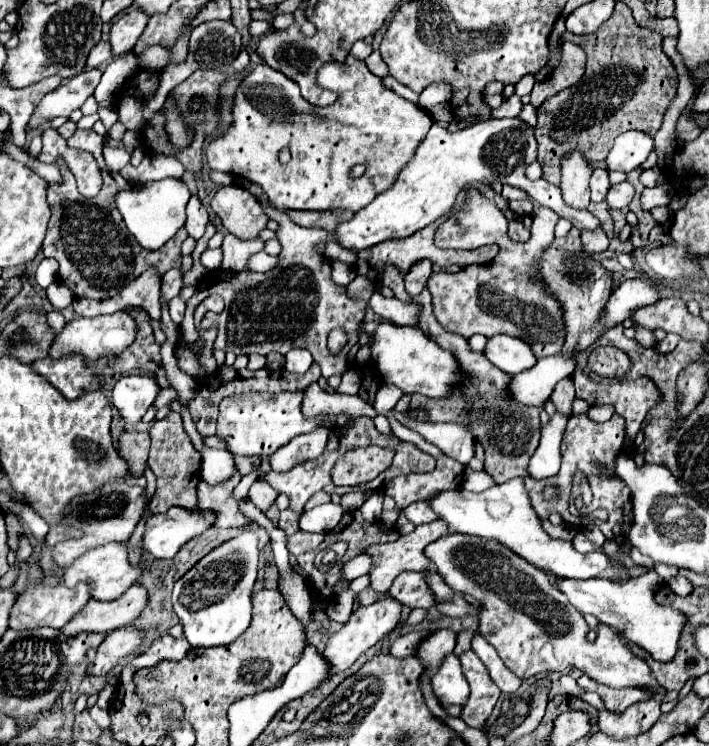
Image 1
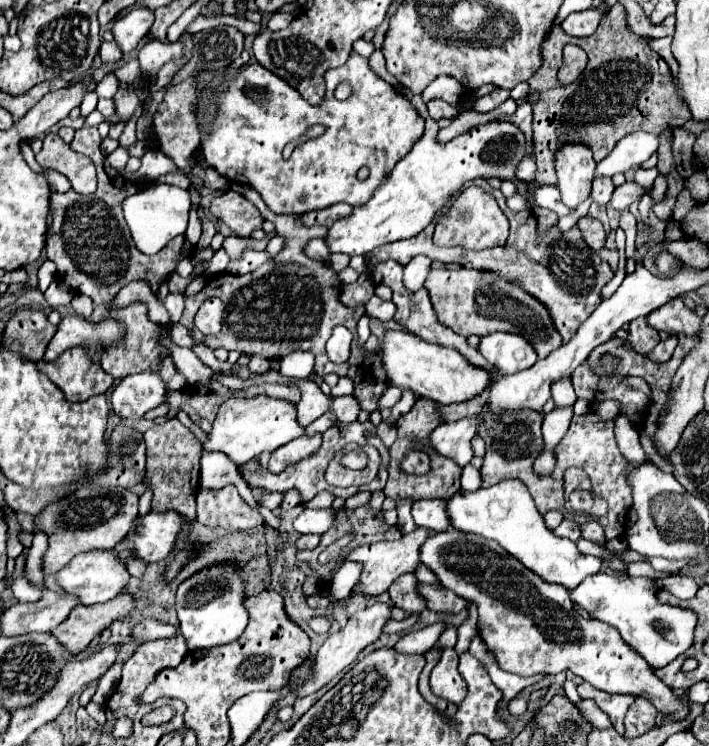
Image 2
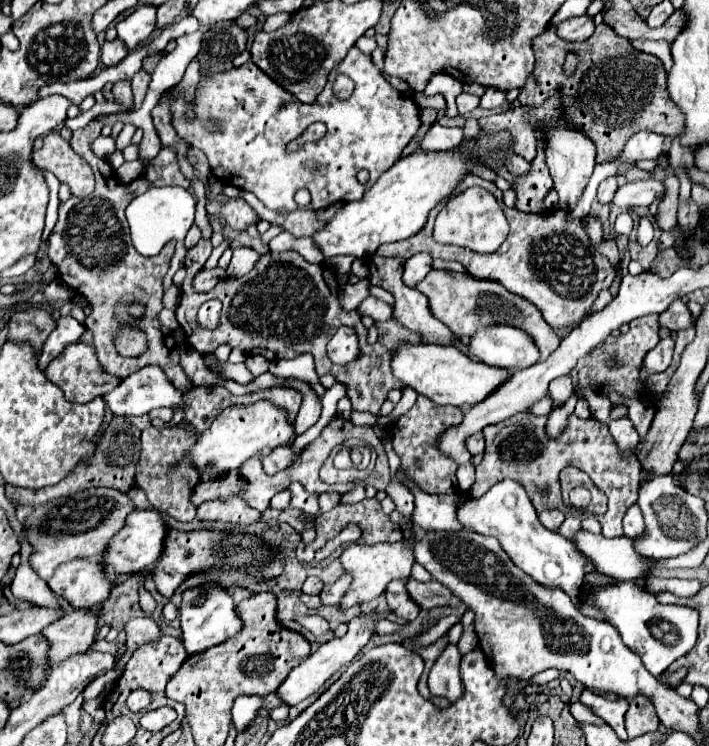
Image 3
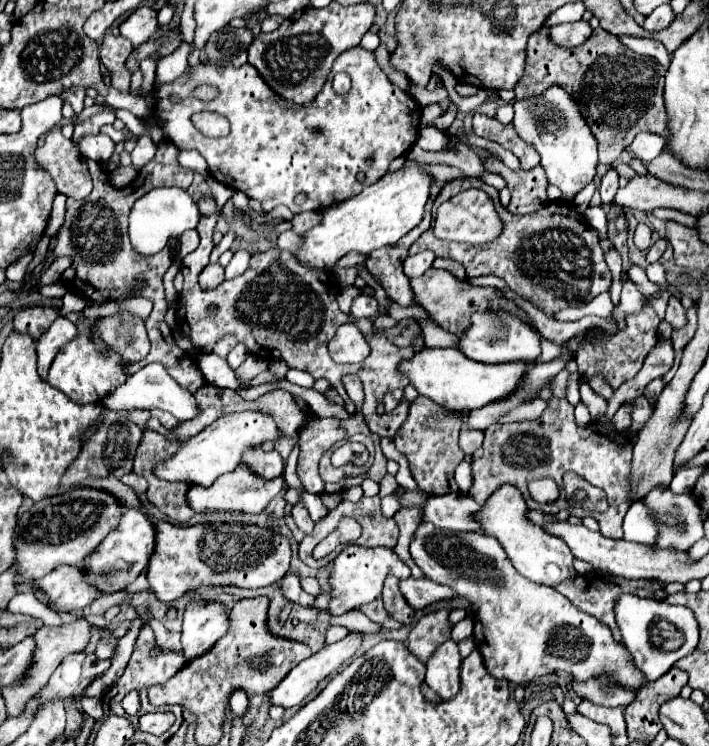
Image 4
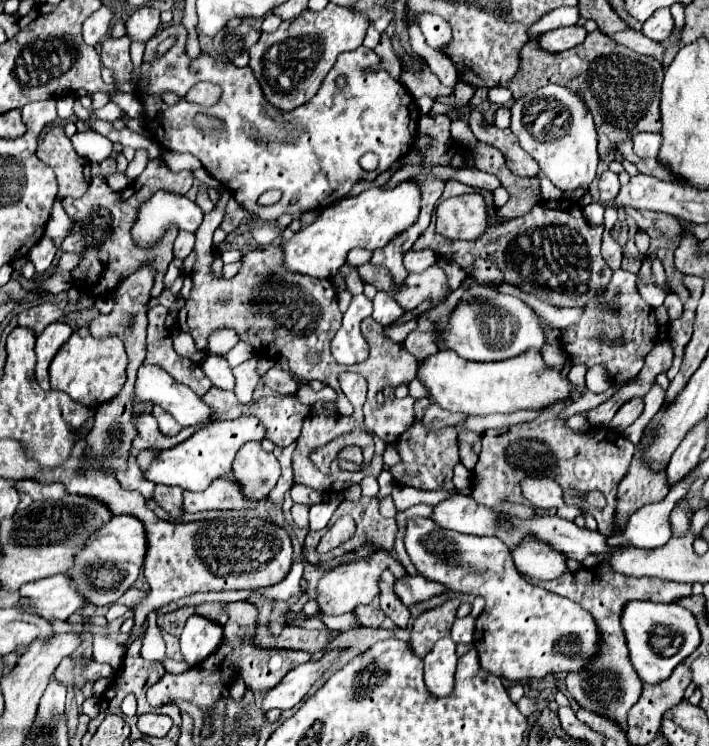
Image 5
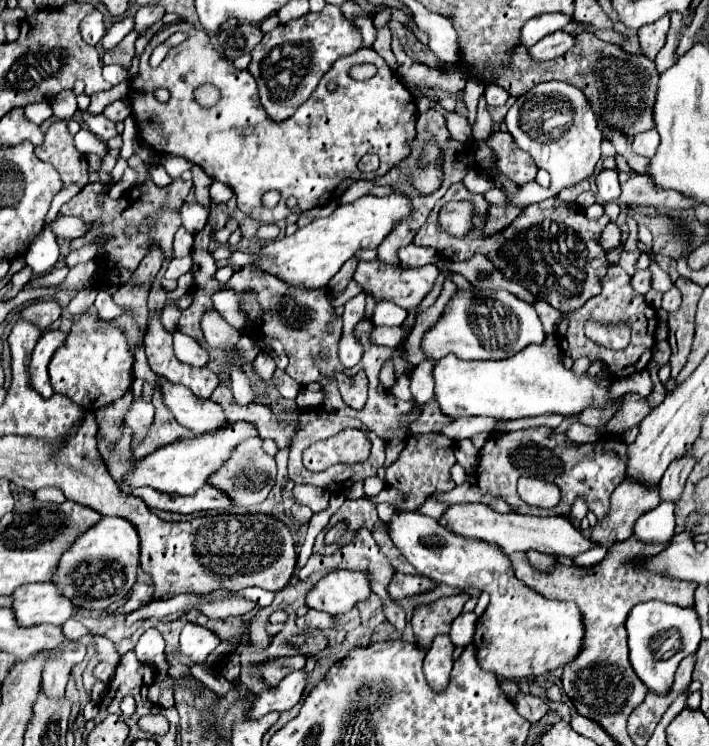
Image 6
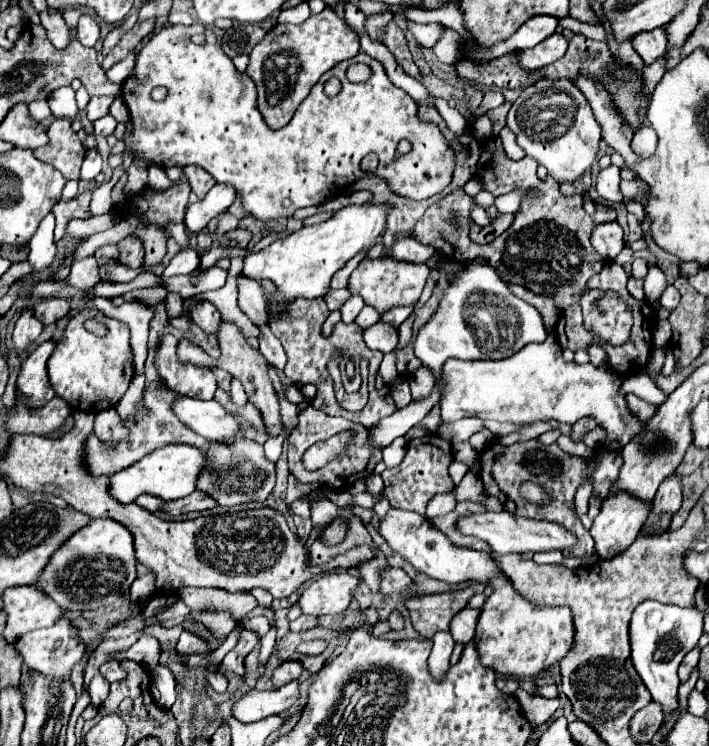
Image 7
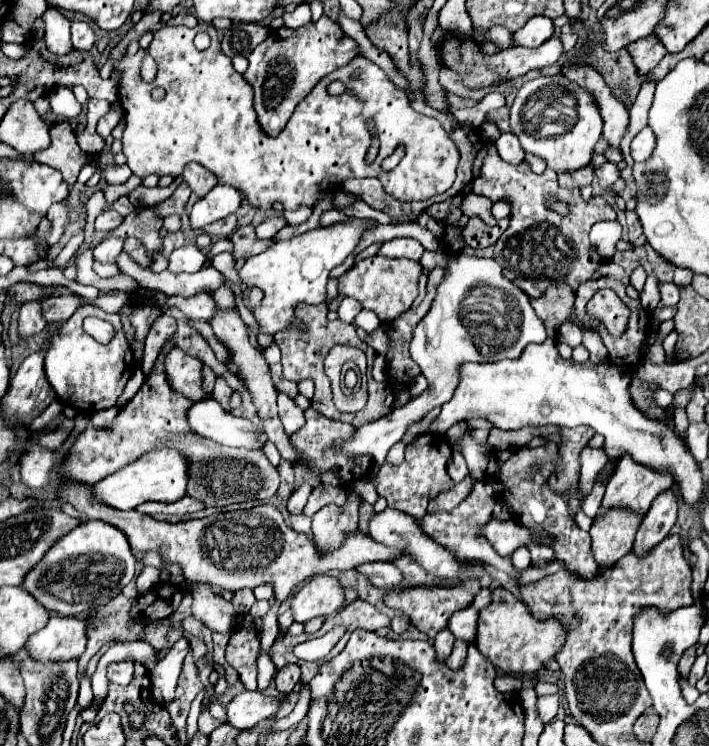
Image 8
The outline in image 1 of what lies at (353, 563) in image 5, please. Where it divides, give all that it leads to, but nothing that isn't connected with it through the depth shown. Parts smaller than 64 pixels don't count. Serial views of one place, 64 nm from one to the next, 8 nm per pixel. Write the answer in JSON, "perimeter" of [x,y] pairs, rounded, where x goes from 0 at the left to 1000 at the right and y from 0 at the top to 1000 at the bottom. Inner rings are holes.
{"perimeter":[[[612,697],[606,702],[595,702],[595,705],[587,705],[578,716],[573,718],[564,718],[559,727],[547,727],[547,729],[530,729],[530,732],[522,732],[519,740],[525,743],[525,761],[522,761],[522,775],[525,775],[525,788],[530,794],[547,794],[547,788],[553,786],[556,775],[567,767],[575,767],[575,764],[604,764],[604,759],[609,756],[609,751],[604,751],[604,745],[598,745],[598,735],[609,727],[609,724],[618,724],[621,718],[632,718],[635,710],[632,705],[623,700],[623,697]]]}

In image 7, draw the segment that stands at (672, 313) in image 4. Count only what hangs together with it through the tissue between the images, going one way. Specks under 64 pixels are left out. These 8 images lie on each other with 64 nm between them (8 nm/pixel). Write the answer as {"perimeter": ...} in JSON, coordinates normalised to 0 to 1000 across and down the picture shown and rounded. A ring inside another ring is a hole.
{"perimeter":[[[942,383],[942,386],[937,389],[937,394],[931,397],[928,405],[931,405],[937,413],[951,416],[951,413],[956,410],[956,405],[959,405],[959,391],[956,391],[951,383]]]}

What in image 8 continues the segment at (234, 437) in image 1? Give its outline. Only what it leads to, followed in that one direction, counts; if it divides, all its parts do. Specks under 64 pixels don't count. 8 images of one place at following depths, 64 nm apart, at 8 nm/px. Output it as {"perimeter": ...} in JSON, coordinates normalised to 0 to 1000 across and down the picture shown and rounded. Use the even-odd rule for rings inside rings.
{"perimeter":[[[226,601],[203,609],[192,619],[169,627],[166,633],[150,638],[133,649],[135,670],[161,678],[166,684],[186,684],[206,670],[220,673],[248,673],[262,665],[260,654],[265,651],[265,611],[248,606],[245,601]]]}

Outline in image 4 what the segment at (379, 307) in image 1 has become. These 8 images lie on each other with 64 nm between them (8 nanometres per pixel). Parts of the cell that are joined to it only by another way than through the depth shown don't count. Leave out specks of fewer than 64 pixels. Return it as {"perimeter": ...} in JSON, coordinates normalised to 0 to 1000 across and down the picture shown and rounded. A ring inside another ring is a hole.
{"perimeter":[[[511,394],[508,399],[499,402],[494,421],[499,426],[505,426],[505,424],[528,424],[530,426],[530,424],[536,424],[536,408],[533,408],[533,402],[528,397]]]}

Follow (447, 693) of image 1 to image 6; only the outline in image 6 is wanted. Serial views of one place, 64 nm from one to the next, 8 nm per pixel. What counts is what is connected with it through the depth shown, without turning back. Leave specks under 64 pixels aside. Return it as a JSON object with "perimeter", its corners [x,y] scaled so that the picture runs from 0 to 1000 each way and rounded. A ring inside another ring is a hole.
{"perimeter":[[[621,850],[612,855],[612,863],[598,882],[601,914],[615,928],[623,928],[635,917],[635,901],[640,890],[638,874],[640,874],[640,863],[635,861],[635,853]]]}

